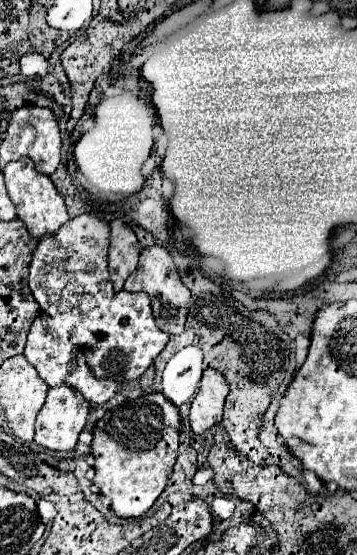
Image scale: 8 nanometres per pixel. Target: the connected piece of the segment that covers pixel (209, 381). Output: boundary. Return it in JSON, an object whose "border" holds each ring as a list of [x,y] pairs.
{"border":[[[205,369],[189,413],[193,433],[205,433],[223,419],[223,405],[227,393],[229,385],[225,381],[225,375],[215,369]]]}

